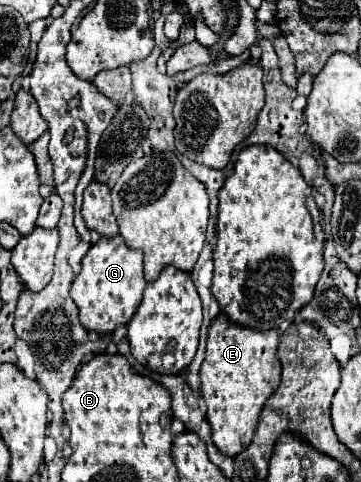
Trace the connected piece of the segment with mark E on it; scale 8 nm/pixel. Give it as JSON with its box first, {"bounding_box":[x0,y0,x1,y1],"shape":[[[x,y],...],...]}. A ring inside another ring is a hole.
{"bounding_box":[200,313,280,457],"shape":[[[222,313],[212,321],[208,331],[208,347],[206,347],[206,359],[202,363],[202,387],[200,395],[206,401],[206,419],[212,427],[212,441],[216,449],[228,457],[236,457],[242,453],[244,447],[250,445],[254,429],[258,425],[260,411],[266,403],[266,399],[278,389],[280,385],[280,359],[276,355],[278,349],[278,331],[254,331],[248,327],[238,327],[228,321]]]}

